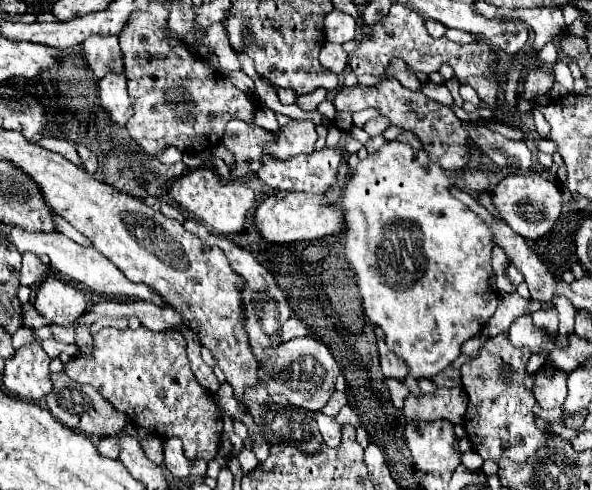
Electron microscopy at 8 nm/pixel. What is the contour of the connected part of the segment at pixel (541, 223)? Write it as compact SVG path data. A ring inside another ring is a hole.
M507 175L491 191L493 207L499 211L501 219L521 237L535 241L543 237L561 213L561 195L553 181L543 179L541 175Z

